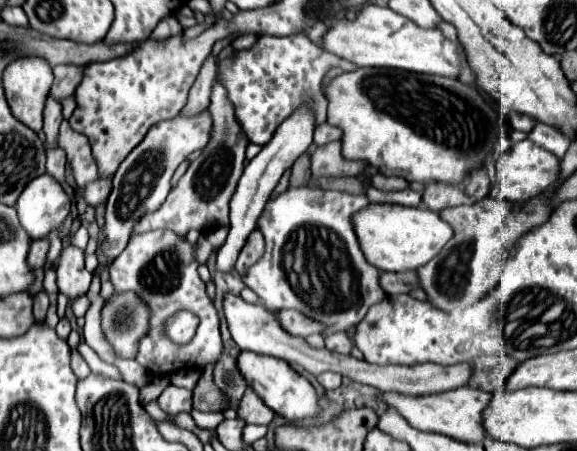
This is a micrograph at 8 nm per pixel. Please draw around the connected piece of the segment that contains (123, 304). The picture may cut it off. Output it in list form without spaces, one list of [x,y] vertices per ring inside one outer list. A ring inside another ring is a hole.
[[[131,293],[127,297],[115,297],[113,295],[111,305],[105,303],[105,307],[101,311],[101,325],[103,325],[105,337],[111,341],[115,351],[121,357],[133,359],[137,353],[139,337],[143,333],[147,333],[147,309],[143,309],[143,305],[139,305],[139,297],[131,297]]]

